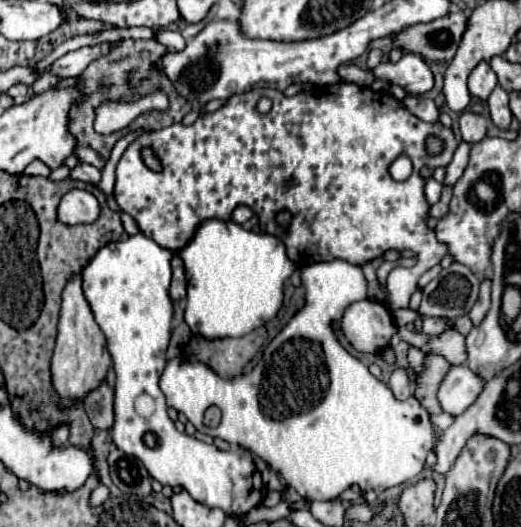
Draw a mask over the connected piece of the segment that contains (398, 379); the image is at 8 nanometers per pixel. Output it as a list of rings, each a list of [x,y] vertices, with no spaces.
[[[395,368],[389,378],[389,388],[393,390],[397,400],[405,400],[413,396],[413,382],[409,378],[409,372],[405,368]]]

